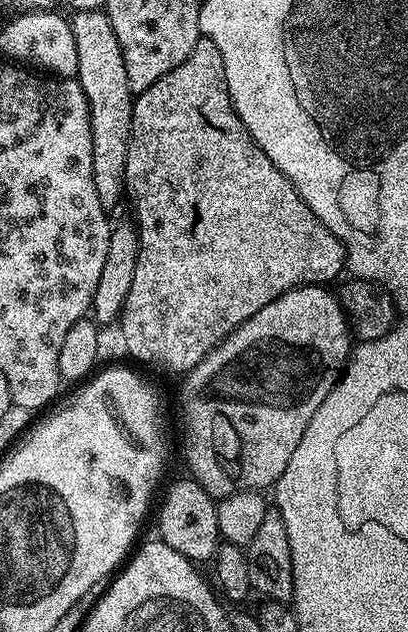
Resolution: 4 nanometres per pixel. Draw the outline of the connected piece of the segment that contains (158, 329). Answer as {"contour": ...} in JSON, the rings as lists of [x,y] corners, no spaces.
{"contour":[[[200,36],[199,42],[193,47],[193,51],[189,55],[189,59],[185,59],[185,63],[181,63],[177,67],[170,69],[165,75],[161,75],[161,79],[157,79],[157,83],[153,83],[153,87],[149,87],[145,92],[138,94],[134,98],[131,106],[131,138],[129,139],[129,159],[125,163],[125,179],[123,180],[123,188],[128,198],[135,200],[135,217],[134,224],[139,230],[139,254],[137,255],[137,271],[133,271],[133,283],[129,287],[129,295],[125,299],[125,307],[123,308],[123,316],[121,318],[121,326],[123,325],[123,345],[127,348],[127,353],[135,361],[140,361],[143,365],[160,365],[163,369],[168,369],[171,373],[179,373],[178,375],[186,375],[193,367],[197,367],[197,363],[201,363],[201,359],[205,359],[205,355],[209,355],[214,349],[219,348],[223,340],[234,331],[241,323],[245,323],[245,319],[249,319],[253,315],[257,315],[257,311],[261,311],[261,307],[266,307],[269,303],[273,303],[273,299],[277,299],[285,291],[290,289],[298,289],[301,285],[327,285],[338,275],[344,272],[347,263],[347,248],[337,239],[337,235],[333,235],[333,231],[329,231],[329,227],[325,227],[325,223],[321,223],[321,219],[317,219],[317,215],[313,215],[313,211],[309,211],[309,207],[305,203],[305,199],[301,199],[301,195],[297,191],[297,187],[293,187],[293,183],[281,171],[277,171],[277,167],[269,159],[269,155],[265,155],[265,151],[261,151],[261,147],[249,135],[249,131],[245,127],[245,123],[241,123],[241,119],[236,115],[235,108],[231,106],[231,96],[227,90],[227,80],[225,79],[225,63],[221,59],[221,51],[217,51],[217,43],[213,43],[205,36]]]}

